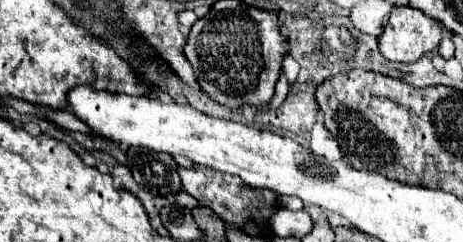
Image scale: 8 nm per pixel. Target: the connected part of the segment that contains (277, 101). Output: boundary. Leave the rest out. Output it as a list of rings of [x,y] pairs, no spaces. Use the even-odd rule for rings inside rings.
[[[281,75],[281,81],[279,81],[277,89],[275,89],[275,99],[269,103],[271,109],[277,109],[277,107],[283,105],[283,101],[285,101],[285,97],[287,97],[287,89],[289,89],[287,79],[285,79],[285,75]]]

